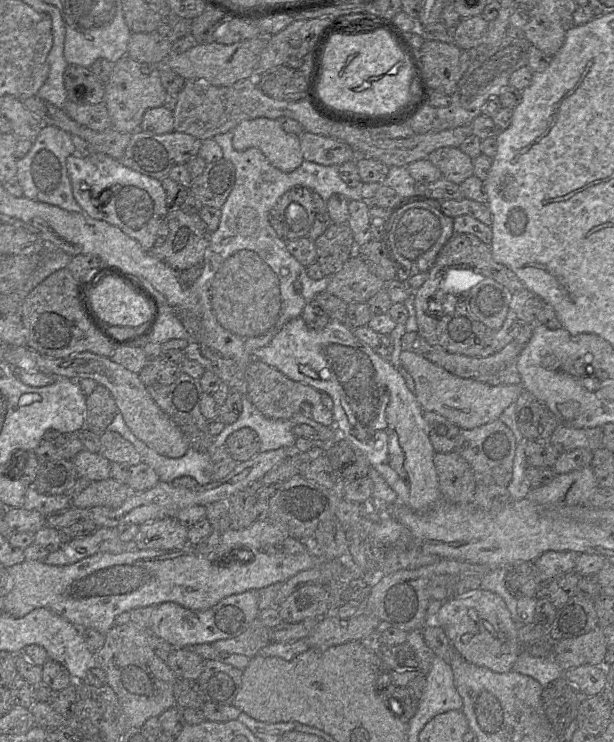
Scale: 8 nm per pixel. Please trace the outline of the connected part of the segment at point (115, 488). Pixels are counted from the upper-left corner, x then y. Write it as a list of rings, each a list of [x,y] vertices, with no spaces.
[[[112,478],[94,481],[71,499],[71,506],[77,508],[118,507],[131,493],[136,492],[132,492],[126,484]]]

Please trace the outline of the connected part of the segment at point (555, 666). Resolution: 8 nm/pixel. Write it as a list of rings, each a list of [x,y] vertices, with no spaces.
[[[523,649],[515,661],[513,671],[531,676],[537,680],[542,687],[547,686],[550,682],[564,677],[565,670],[551,656],[537,657],[530,655]]]

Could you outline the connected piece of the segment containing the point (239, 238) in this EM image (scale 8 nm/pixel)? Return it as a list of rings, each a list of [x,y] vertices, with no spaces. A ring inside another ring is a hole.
[[[233,130],[218,134],[212,138],[221,148],[223,158],[230,161],[235,168],[235,183],[226,201],[220,208],[221,216],[216,231],[211,232],[210,243],[207,247],[203,271],[193,283],[193,291],[199,301],[199,318],[201,321],[201,337],[199,343],[213,351],[234,360],[237,365],[246,369],[253,360],[253,353],[267,346],[277,332],[291,319],[300,317],[307,302],[327,290],[330,277],[324,276],[319,280],[311,279],[306,267],[299,263],[287,250],[287,241],[280,239],[269,223],[269,211],[279,198],[294,187],[307,188],[318,193],[327,201],[333,194],[340,194],[348,201],[362,200],[359,188],[346,185],[339,176],[338,167],[334,165],[319,165],[304,160],[292,172],[282,172],[269,163],[257,148],[237,151],[232,146]],[[294,281],[302,284],[301,293],[294,290]]]

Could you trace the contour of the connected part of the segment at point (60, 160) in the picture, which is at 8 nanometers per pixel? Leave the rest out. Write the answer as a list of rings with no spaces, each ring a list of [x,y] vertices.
[[[43,125],[39,134],[32,140],[32,147],[21,159],[16,161],[16,179],[23,190],[23,197],[53,205],[69,212],[82,212],[72,194],[68,177],[66,159],[75,154],[70,134],[52,126]]]

